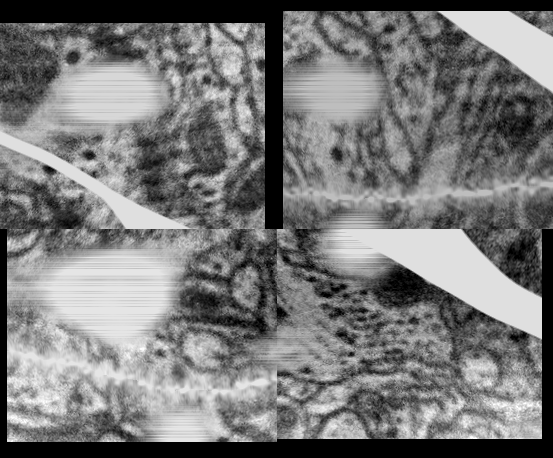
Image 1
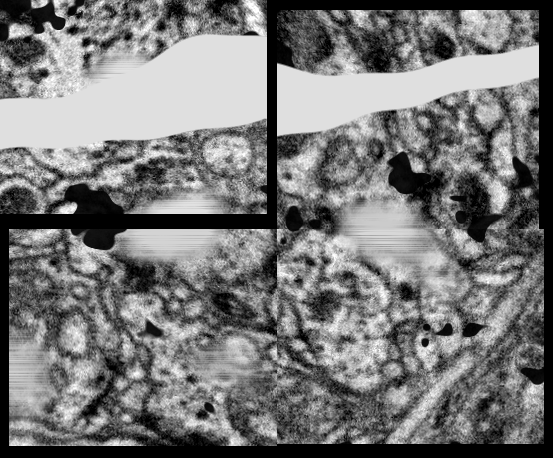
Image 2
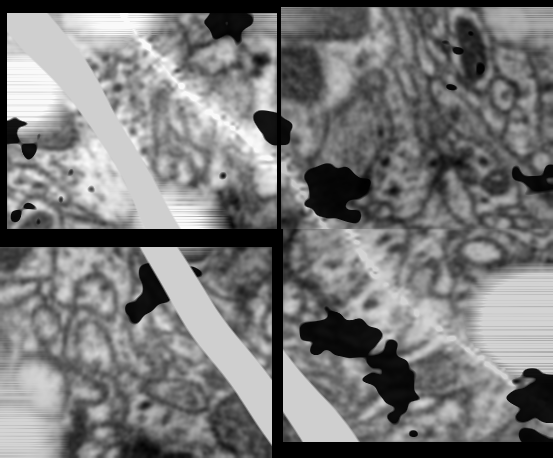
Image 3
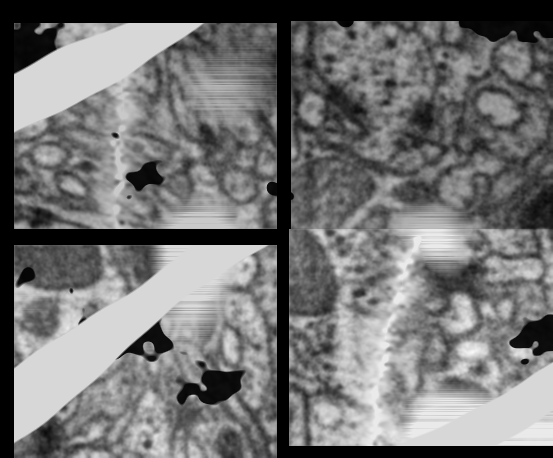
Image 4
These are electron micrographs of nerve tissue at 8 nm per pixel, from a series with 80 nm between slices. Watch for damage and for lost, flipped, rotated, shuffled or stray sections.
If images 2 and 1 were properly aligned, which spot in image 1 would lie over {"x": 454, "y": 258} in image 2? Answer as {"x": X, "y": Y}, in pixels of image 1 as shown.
{"x": 418, "y": 34}

